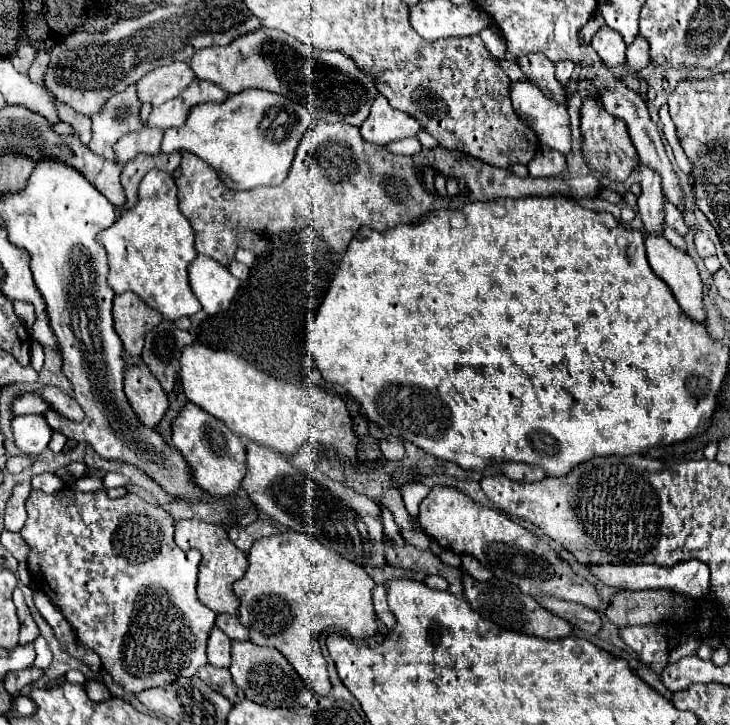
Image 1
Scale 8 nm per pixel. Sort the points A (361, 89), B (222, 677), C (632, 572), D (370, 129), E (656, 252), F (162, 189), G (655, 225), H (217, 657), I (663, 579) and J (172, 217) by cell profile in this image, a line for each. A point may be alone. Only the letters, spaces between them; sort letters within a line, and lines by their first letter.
A
B
C I
D
E
F J
G
H

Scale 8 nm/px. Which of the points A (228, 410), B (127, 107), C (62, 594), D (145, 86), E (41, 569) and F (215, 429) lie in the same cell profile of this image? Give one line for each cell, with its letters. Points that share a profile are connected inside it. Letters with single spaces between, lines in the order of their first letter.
A
B
C E
D
F

